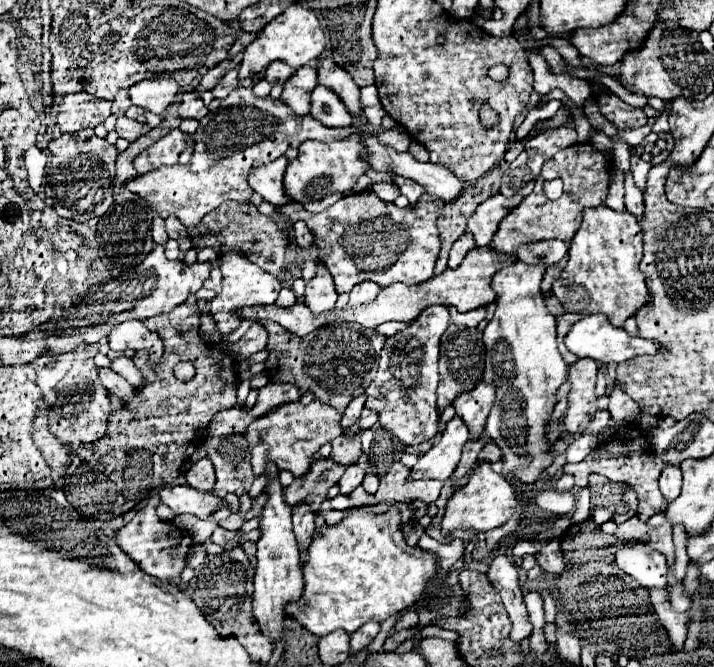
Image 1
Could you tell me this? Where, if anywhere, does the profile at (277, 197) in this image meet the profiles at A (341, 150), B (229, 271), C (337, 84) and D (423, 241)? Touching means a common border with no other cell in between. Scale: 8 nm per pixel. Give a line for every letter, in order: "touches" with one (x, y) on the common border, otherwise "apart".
A: touches (284, 187)
B: apart
C: apart
D: touches (288, 203)

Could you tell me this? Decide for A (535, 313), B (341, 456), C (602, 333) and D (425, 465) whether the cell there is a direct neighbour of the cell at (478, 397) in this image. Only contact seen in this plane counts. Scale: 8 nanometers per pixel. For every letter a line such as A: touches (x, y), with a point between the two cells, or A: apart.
A: touches (493, 400)
B: apart
C: apart
D: touches (465, 424)

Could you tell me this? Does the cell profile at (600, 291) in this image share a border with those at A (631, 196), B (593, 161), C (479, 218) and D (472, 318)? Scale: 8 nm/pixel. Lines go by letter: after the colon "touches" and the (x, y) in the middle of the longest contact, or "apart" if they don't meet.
A: touches (632, 214)
B: touches (581, 217)
C: apart
D: apart

